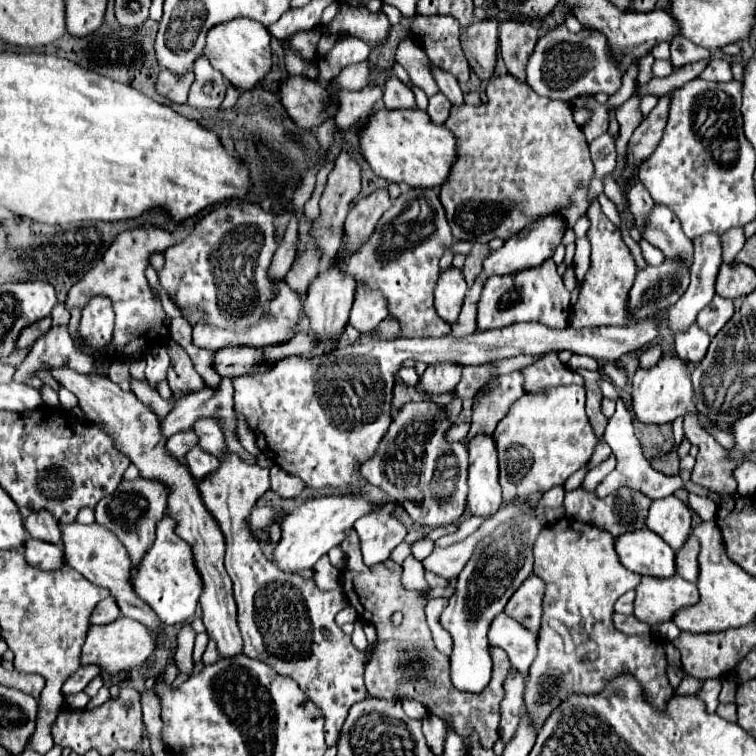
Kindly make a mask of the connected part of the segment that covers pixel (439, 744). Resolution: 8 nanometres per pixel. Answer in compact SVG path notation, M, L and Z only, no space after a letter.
M427 715L427 717L423 719L423 735L425 735L425 739L427 739L429 749L431 749L435 755L443 755L445 737L447 737L447 727L445 727L443 721L439 721L439 717Z

